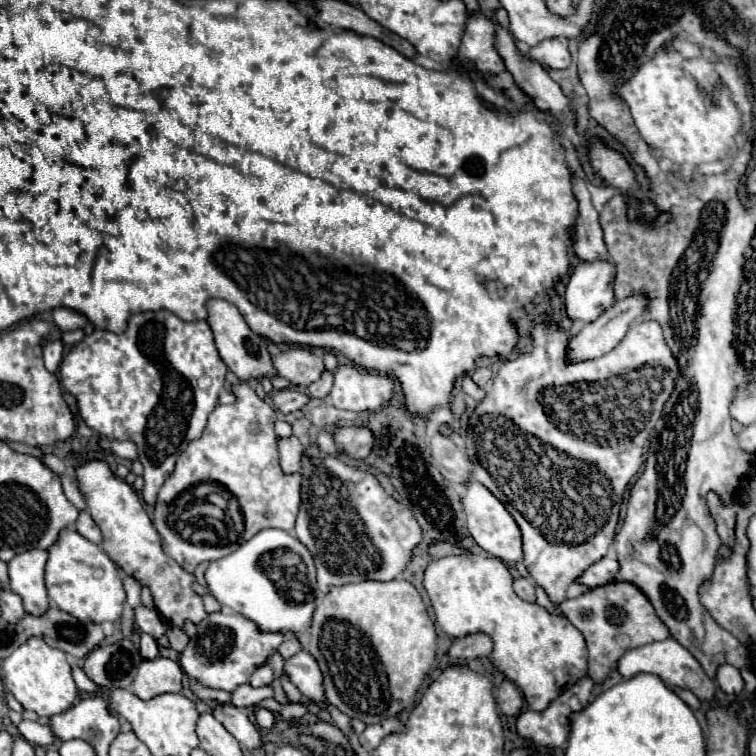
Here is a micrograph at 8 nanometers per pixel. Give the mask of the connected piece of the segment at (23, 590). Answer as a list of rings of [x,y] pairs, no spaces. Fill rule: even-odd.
[[[30,550],[26,554],[16,554],[8,562],[10,590],[22,598],[26,612],[32,616],[42,616],[50,608],[44,586],[46,560],[48,550]]]

